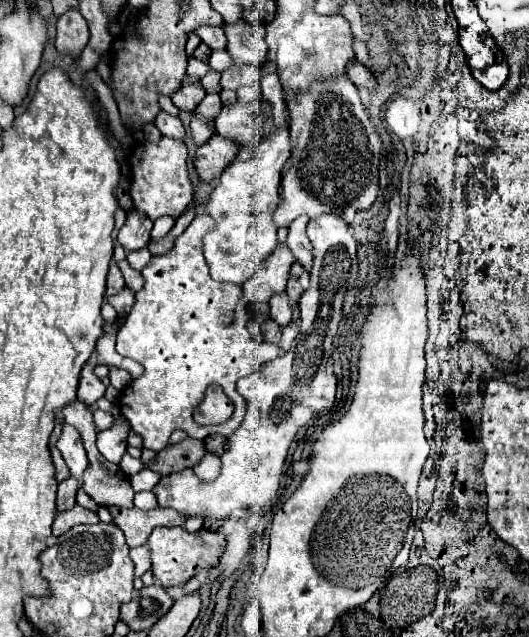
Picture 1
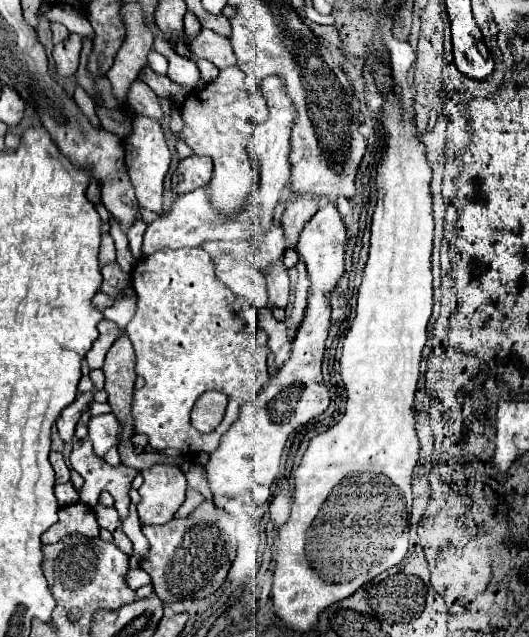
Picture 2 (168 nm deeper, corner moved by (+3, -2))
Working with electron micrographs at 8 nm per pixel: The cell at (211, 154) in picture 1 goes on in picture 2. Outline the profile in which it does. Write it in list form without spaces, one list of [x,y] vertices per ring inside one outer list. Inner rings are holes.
[[[190,155],[180,161],[176,173],[172,175],[172,191],[174,193],[190,193],[202,185],[206,185],[212,177],[212,159],[204,155]]]

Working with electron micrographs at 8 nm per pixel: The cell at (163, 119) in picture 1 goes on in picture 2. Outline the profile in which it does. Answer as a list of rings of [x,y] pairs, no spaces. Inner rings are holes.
[[[136,79],[128,91],[128,103],[132,109],[136,109],[138,115],[150,117],[160,121],[162,119],[162,107],[156,97],[156,93],[140,79]]]

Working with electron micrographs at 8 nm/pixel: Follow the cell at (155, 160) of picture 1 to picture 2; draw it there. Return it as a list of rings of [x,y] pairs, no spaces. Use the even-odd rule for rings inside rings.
[[[136,115],[134,117],[134,131],[132,131],[130,137],[124,139],[124,149],[126,149],[124,163],[126,163],[126,169],[128,169],[130,183],[136,191],[138,203],[152,213],[162,215],[164,213],[164,207],[162,207],[164,205],[164,177],[170,169],[172,153],[168,149],[166,135],[164,135],[160,123],[156,123],[154,119]]]

